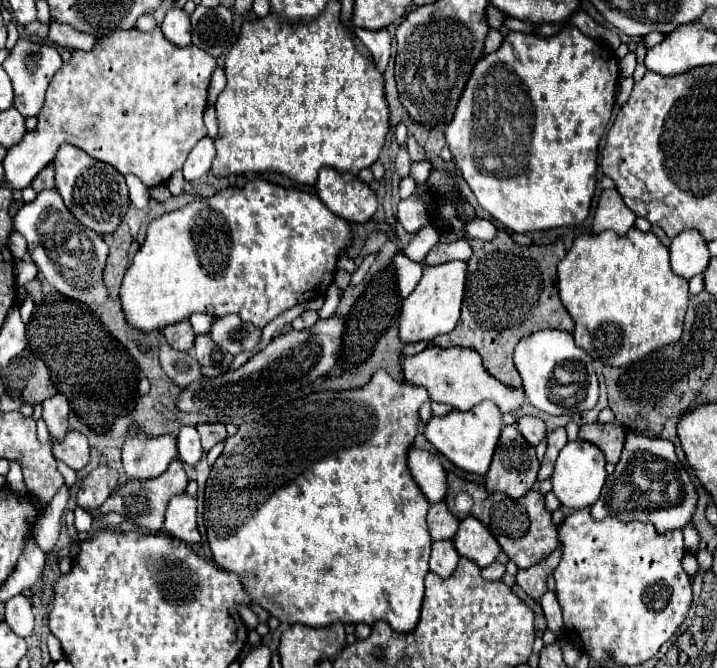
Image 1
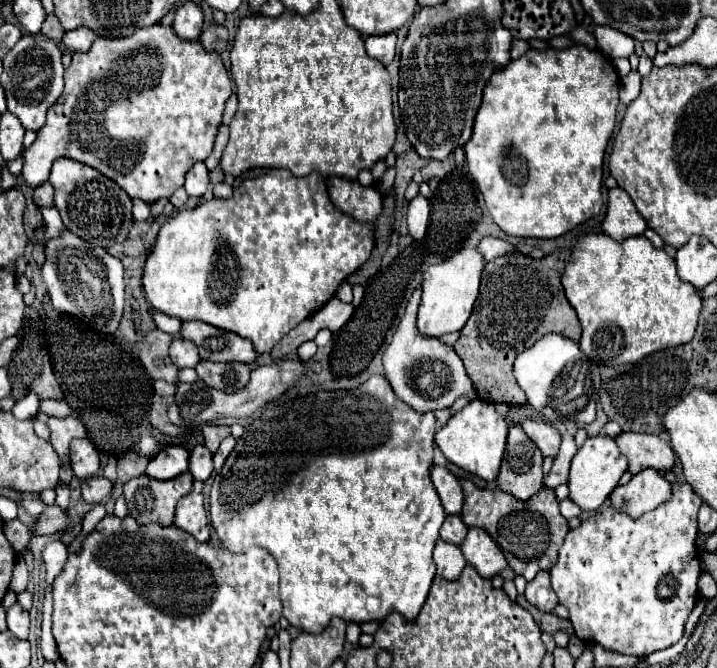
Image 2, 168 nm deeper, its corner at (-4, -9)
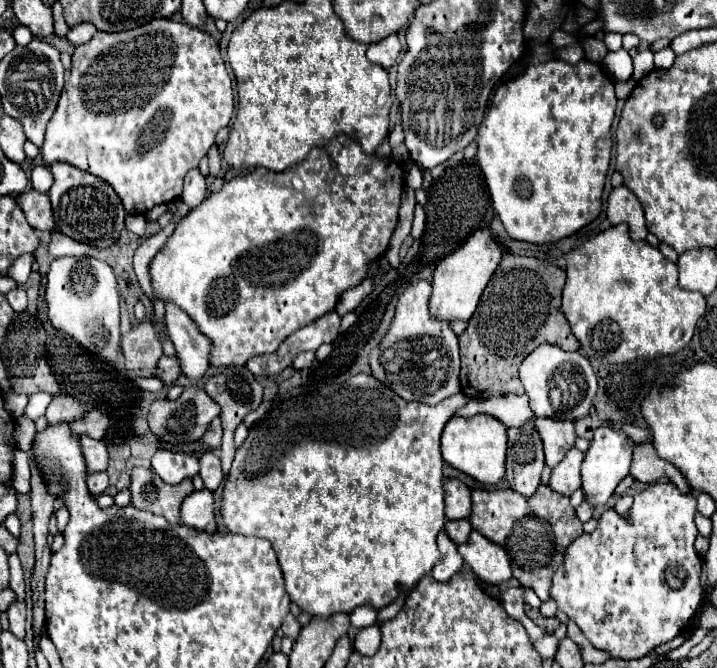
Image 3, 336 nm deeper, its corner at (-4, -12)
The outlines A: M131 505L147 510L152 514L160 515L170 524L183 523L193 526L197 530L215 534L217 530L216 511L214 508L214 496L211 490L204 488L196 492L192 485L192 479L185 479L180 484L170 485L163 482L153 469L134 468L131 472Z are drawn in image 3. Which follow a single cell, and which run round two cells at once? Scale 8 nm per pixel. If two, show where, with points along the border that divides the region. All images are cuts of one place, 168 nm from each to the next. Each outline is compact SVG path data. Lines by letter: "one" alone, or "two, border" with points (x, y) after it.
A: two, border (194, 491), (180, 504), (179, 519), (181, 522)

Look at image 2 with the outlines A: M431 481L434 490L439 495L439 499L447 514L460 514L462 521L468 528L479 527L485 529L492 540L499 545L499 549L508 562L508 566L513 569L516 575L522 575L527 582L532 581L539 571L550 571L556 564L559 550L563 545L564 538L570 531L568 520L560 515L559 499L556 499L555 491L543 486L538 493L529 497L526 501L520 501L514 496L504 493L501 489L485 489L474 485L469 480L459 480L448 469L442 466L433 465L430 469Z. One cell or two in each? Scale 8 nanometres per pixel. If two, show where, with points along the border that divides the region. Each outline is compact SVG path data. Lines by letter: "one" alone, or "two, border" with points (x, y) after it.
A: two, border (459, 480), (463, 498), (459, 513)

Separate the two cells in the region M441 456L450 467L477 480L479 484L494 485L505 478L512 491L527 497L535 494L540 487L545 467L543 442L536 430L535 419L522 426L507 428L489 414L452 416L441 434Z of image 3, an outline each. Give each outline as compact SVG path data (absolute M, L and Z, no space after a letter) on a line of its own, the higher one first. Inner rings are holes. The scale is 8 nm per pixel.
M489 414L471 417L454 415L445 424L441 434L444 462L484 486L498 484L505 478L507 449L507 426Z
M535 419L522 426L507 428L507 446L507 484L522 496L532 496L540 487L545 467L543 442L536 430Z

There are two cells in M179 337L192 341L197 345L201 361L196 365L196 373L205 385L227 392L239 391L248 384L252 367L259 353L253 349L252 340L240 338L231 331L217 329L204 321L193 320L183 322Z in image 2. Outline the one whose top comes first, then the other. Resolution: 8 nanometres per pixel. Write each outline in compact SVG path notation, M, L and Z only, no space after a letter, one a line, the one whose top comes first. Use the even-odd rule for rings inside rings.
M204 321L183 322L179 337L197 345L201 360L233 362L255 365L259 353L253 349L252 340L240 338L231 331L217 329Z
M201 360L196 365L196 373L205 385L227 392L239 391L248 384L252 365L233 362Z

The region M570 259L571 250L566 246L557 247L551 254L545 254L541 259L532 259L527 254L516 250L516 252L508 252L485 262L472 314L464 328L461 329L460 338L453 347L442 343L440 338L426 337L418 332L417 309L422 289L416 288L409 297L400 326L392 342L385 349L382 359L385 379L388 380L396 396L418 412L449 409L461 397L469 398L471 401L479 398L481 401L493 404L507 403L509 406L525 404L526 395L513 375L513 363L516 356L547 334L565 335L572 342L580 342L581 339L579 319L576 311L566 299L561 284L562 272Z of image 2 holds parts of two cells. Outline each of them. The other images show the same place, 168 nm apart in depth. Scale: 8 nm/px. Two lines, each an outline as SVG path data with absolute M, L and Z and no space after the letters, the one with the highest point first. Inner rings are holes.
M566 246L557 247L551 254L545 254L541 259L532 259L527 254L516 250L516 252L508 252L485 262L472 314L464 328L461 329L460 338L453 346L456 354L463 361L468 375L472 378L479 400L493 404L507 403L509 406L525 404L527 402L526 395L518 386L513 375L513 363L516 356L529 349L532 344L547 334L565 335L572 342L580 342L580 322L576 311L566 299L561 284L562 272L570 259L571 250Z
M416 288L409 297L400 326L392 342L385 349L382 359L385 379L388 380L396 396L418 412L449 409L461 397L475 401L476 387L454 348L442 343L440 338L426 337L418 332L417 309L421 293L422 289Z

